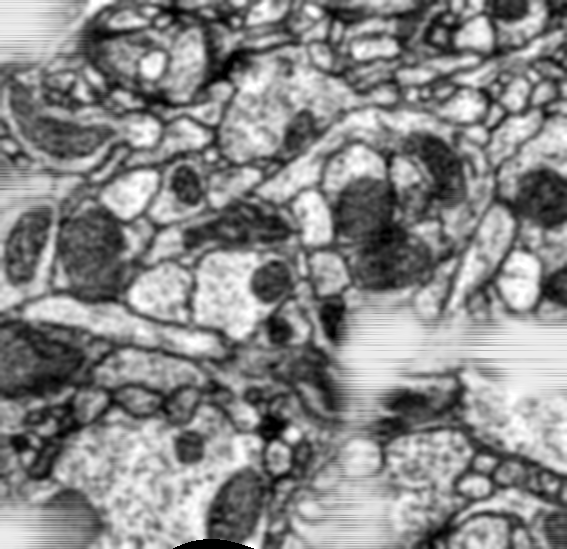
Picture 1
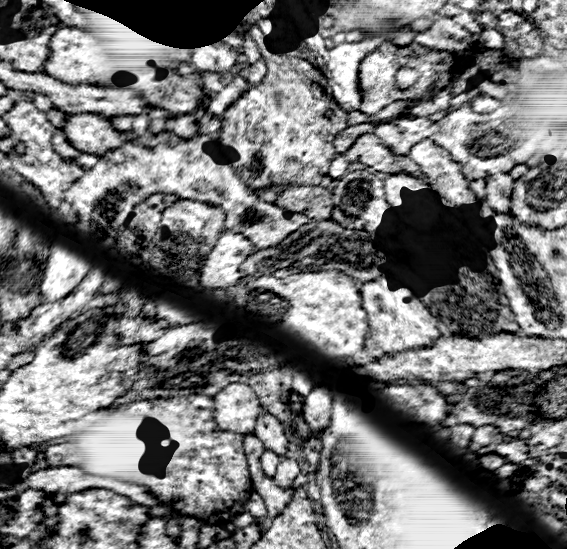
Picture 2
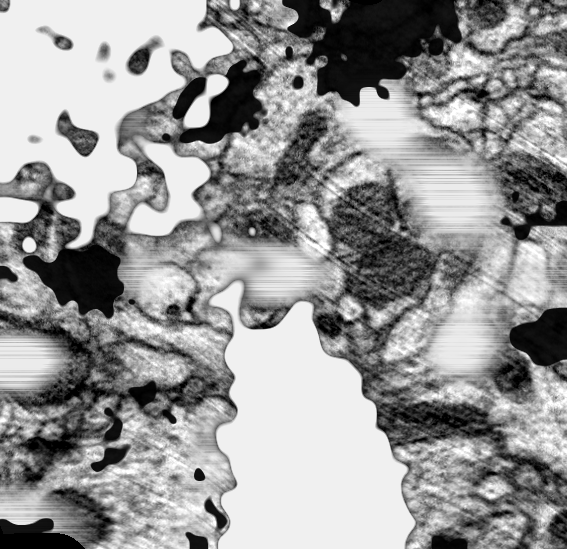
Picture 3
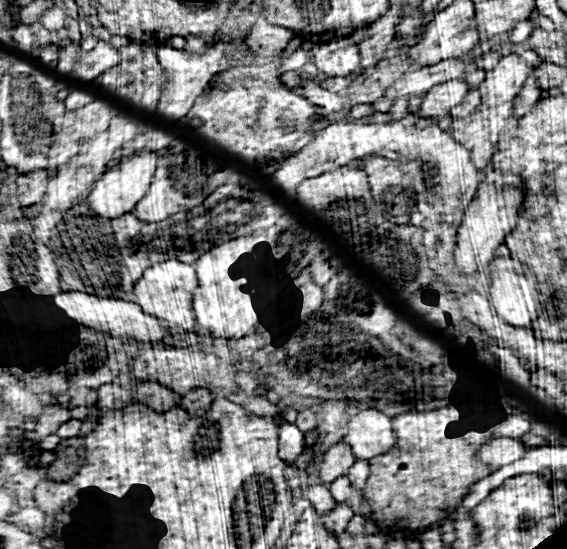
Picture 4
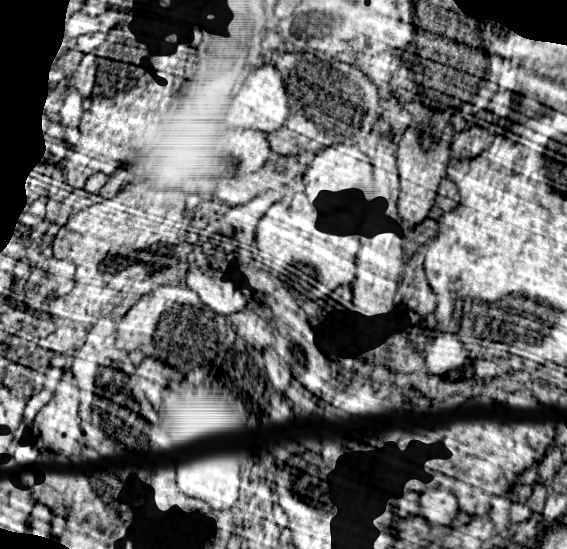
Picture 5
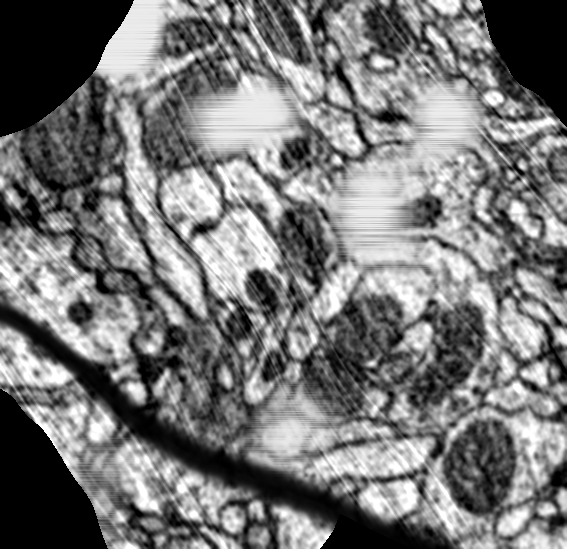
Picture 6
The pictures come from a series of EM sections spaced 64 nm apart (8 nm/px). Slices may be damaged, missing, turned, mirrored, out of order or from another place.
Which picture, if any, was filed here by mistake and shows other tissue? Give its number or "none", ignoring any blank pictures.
none

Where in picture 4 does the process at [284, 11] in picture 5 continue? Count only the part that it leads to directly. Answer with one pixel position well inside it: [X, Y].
[31, 187]

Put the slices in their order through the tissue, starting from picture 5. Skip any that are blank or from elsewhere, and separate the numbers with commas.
5, 3, 6, 1, 2, 4

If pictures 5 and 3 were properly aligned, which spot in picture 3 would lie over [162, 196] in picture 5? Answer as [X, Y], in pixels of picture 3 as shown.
[233, 146]

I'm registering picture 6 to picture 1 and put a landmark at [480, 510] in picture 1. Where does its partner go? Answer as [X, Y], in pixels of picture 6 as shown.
[214, 538]

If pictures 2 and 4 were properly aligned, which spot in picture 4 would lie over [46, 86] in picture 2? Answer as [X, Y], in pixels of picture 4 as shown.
[482, 50]

